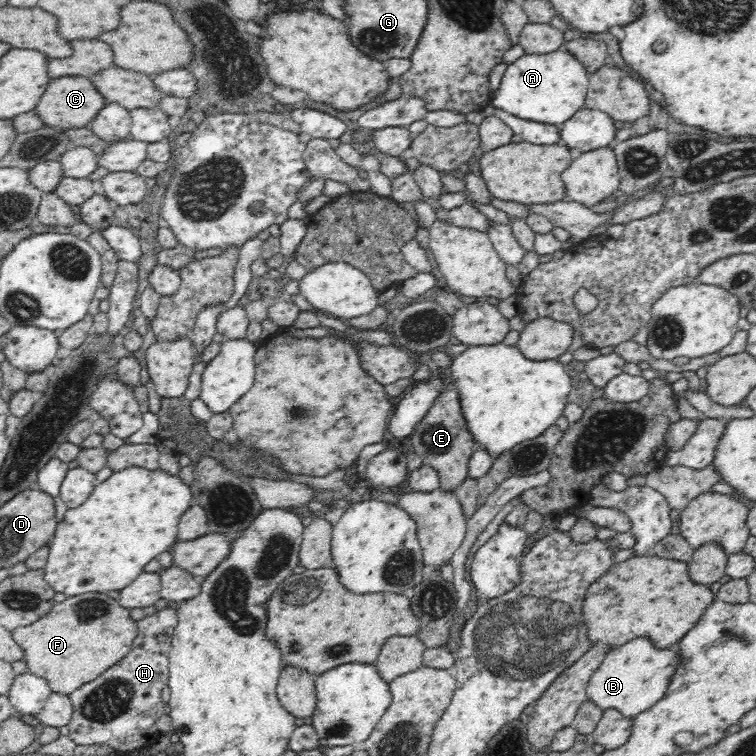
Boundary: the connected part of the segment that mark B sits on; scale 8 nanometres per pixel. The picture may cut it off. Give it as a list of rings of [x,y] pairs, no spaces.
[[[636,638],[611,649],[588,681],[587,700],[603,711],[616,709],[626,718],[633,718],[652,708],[664,696],[676,668],[676,658],[676,646],[656,650],[648,638]]]

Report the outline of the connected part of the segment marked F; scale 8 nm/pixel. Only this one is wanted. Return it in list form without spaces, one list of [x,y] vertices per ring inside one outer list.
[[[84,593],[54,603],[48,614],[31,625],[16,629],[13,638],[24,651],[24,661],[30,673],[44,678],[52,693],[70,696],[83,684],[92,682],[103,672],[121,662],[132,650],[133,640],[139,633],[136,621],[130,617],[129,609],[119,605],[109,594]]]

